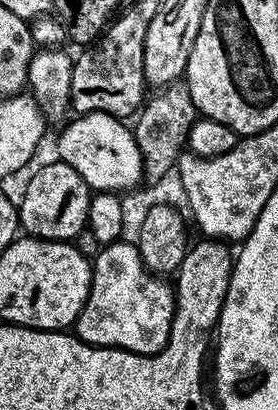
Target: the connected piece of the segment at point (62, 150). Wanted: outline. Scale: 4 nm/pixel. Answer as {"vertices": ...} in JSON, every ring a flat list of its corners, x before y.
{"vertices":[[93,112,72,117,59,134,58,157,69,164,95,192,124,192,144,181,141,152,134,133,111,114]]}

